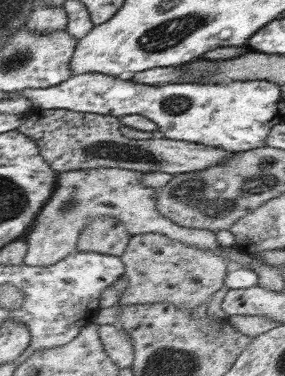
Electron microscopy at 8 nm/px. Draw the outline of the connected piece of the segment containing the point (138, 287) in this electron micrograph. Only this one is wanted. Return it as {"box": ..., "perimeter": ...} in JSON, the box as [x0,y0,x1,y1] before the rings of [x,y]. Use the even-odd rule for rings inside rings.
{"box":[119,233,231,310],"perimeter":[[[161,233],[133,235],[120,258],[125,264],[123,276],[126,277],[126,292],[121,296],[119,303],[126,306],[143,303],[173,303],[193,310],[198,304],[209,302],[212,295],[224,286],[226,275],[231,268],[223,257],[219,257],[211,249],[193,247],[193,245],[173,240]]]}

